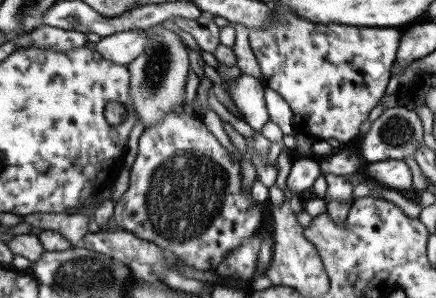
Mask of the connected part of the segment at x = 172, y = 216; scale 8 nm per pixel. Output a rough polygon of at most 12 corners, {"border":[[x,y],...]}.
{"border":[[202,120],[143,130],[116,230],[214,271],[260,225]]}

